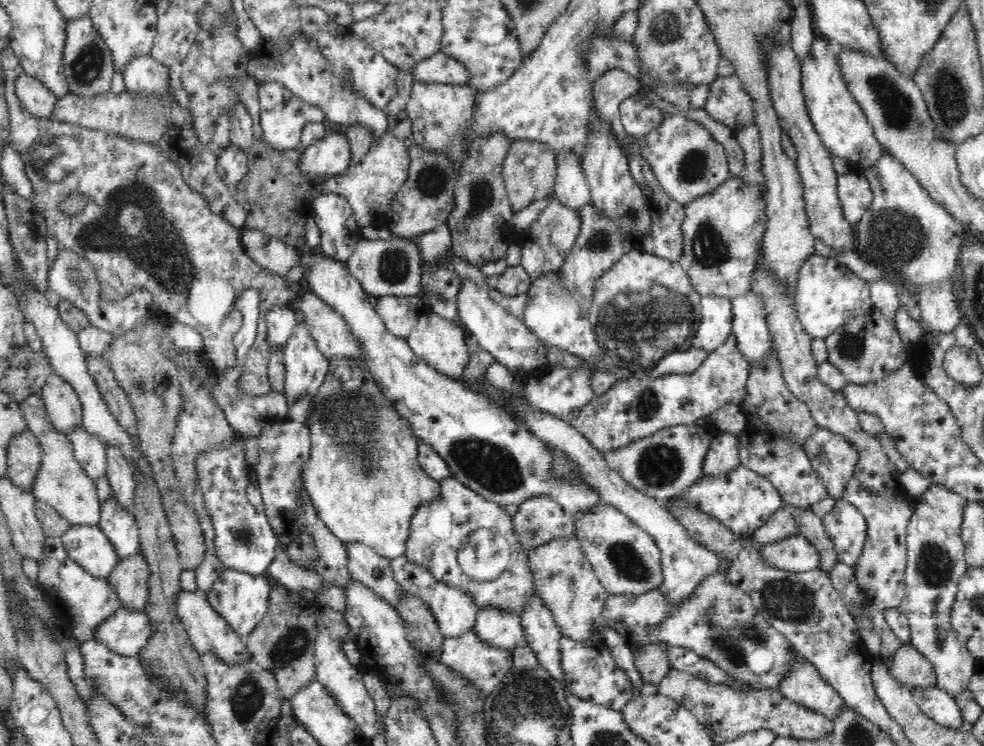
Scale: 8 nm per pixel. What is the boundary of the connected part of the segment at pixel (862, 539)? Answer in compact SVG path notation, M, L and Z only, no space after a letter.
M841 499L822 519L838 562L850 563L855 568L866 542L867 522L864 515L850 502Z

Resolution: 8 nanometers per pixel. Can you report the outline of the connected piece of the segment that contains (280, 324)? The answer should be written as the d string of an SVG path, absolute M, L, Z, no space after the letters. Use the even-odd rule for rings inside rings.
M278 304L265 316L267 322L266 340L270 353L284 349L287 340L292 336L294 328L300 323L294 309L288 304Z

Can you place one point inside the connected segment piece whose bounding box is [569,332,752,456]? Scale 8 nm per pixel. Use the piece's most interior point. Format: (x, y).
(638, 407)

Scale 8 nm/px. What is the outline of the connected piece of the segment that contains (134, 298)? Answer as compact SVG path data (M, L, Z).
M59 248L55 262L49 266L48 282L50 289L61 299L71 302L80 311L83 311L92 326L111 332L120 338L130 332L134 326L146 320L148 312L154 307L153 296L145 288L134 288L122 300L106 300L101 297L101 284L98 282L93 266L83 257L71 250Z

